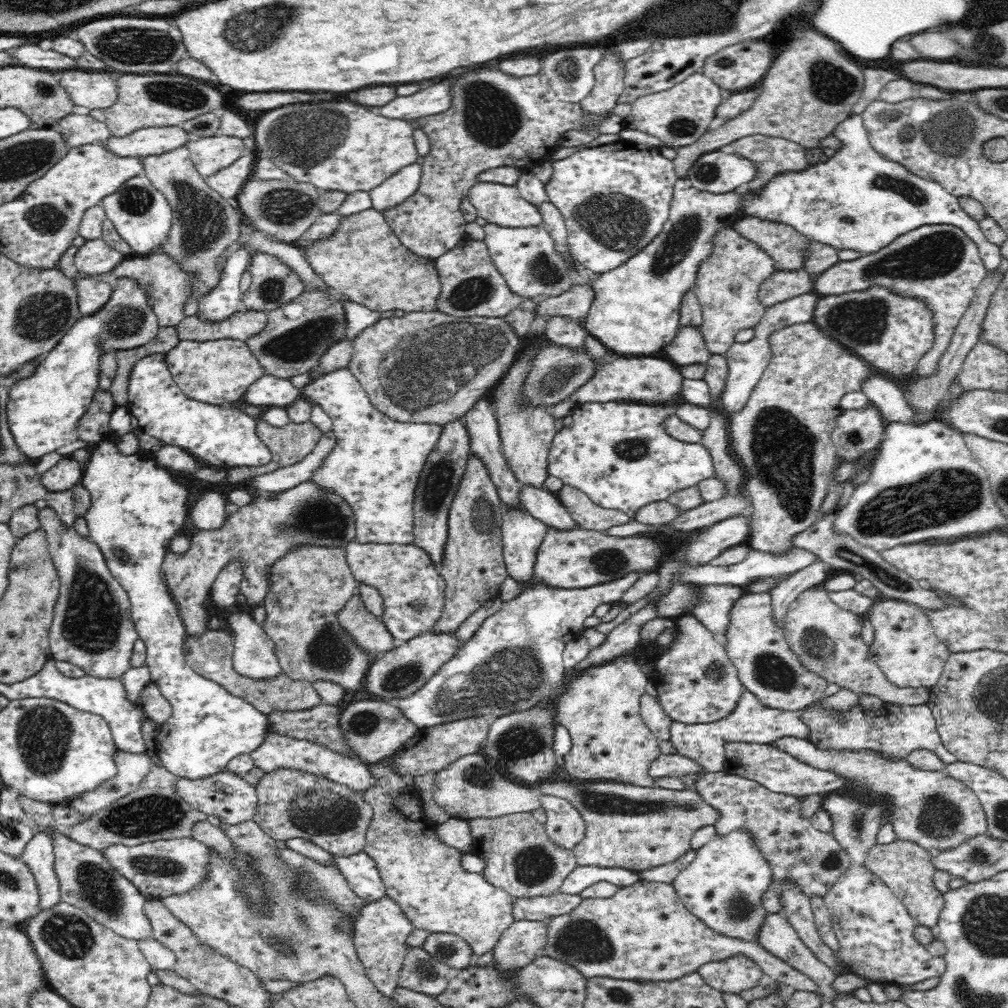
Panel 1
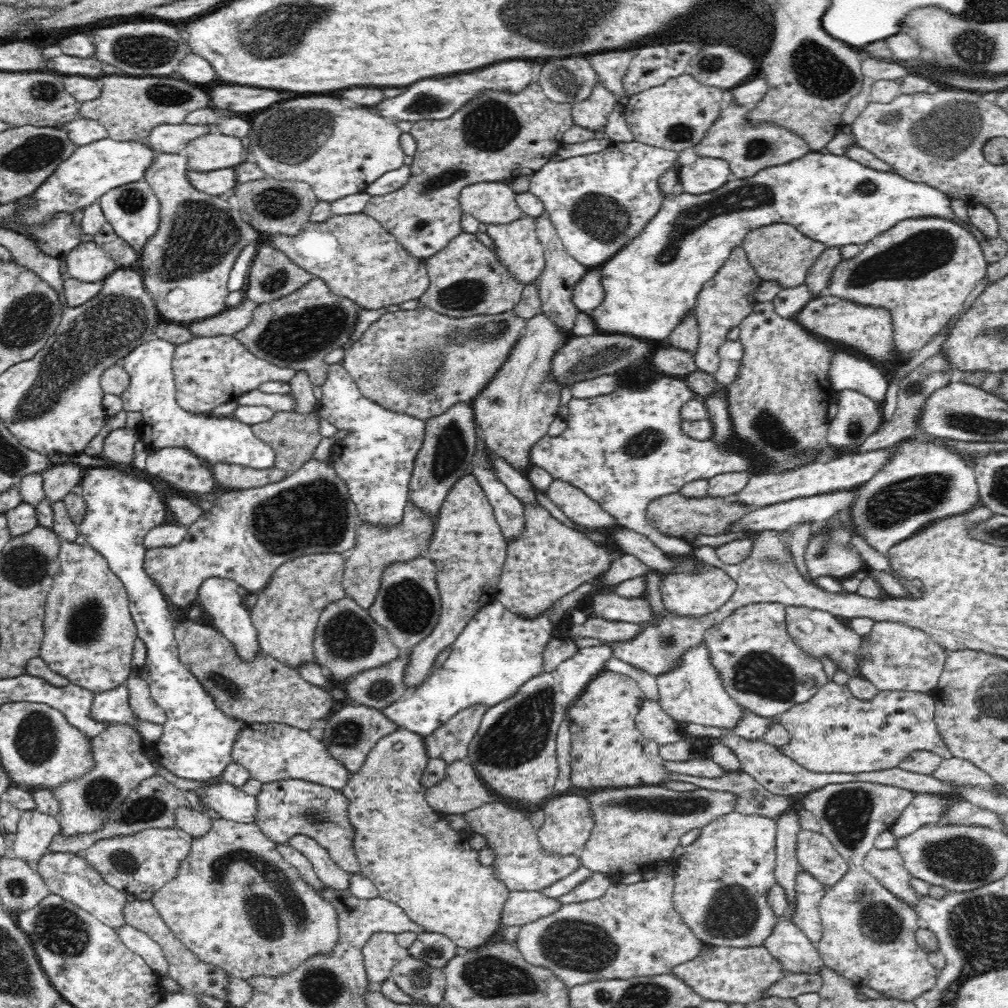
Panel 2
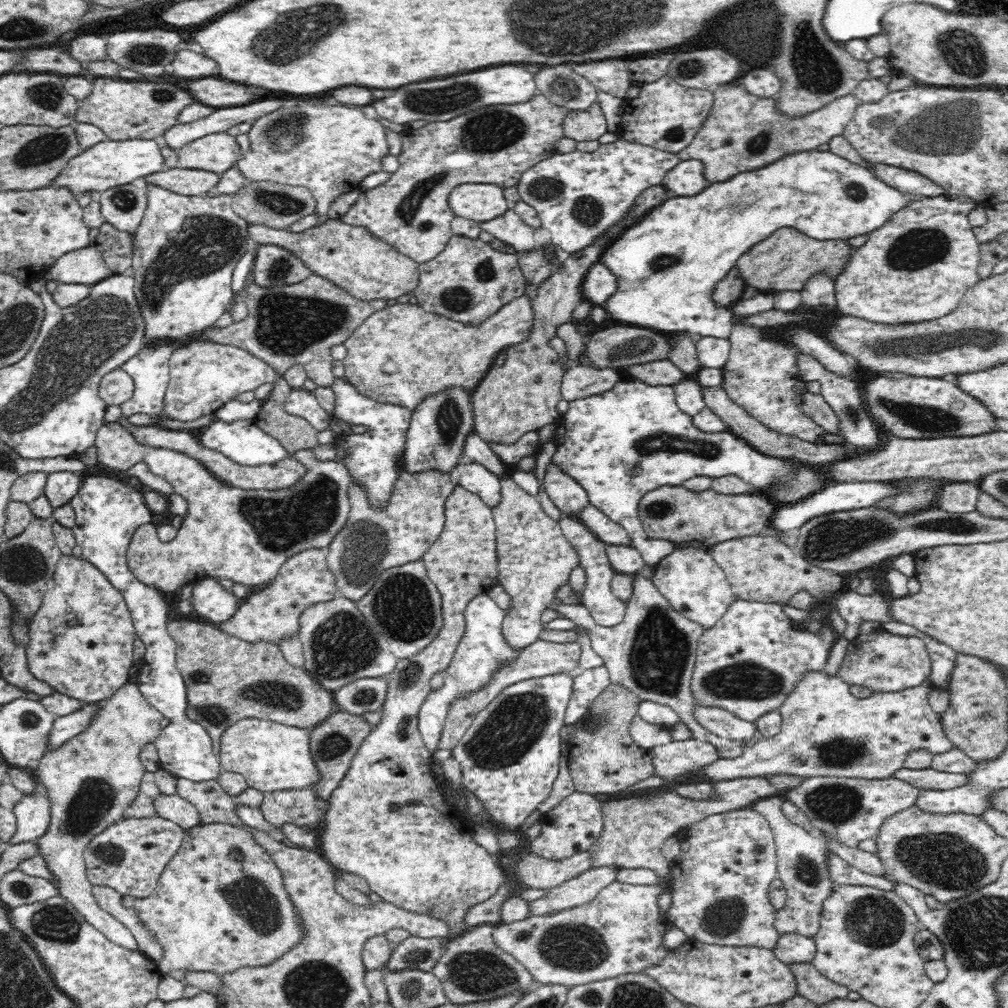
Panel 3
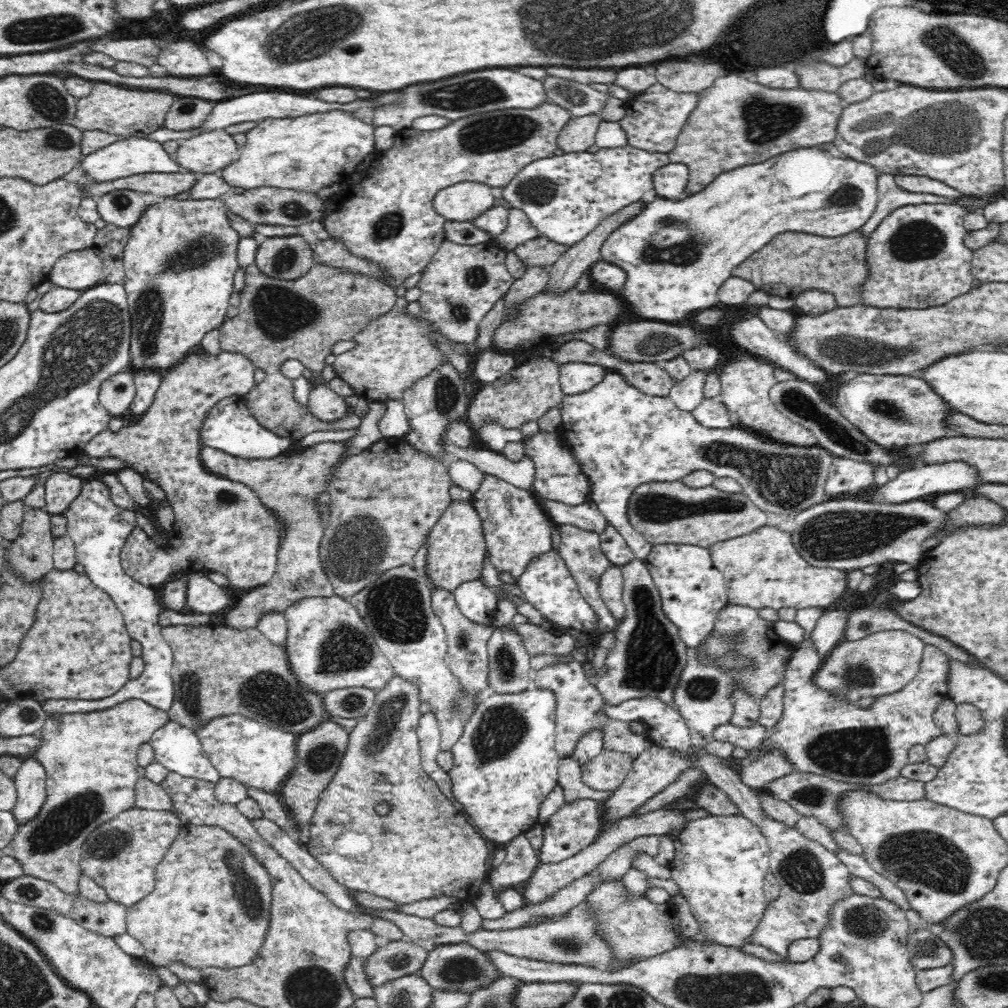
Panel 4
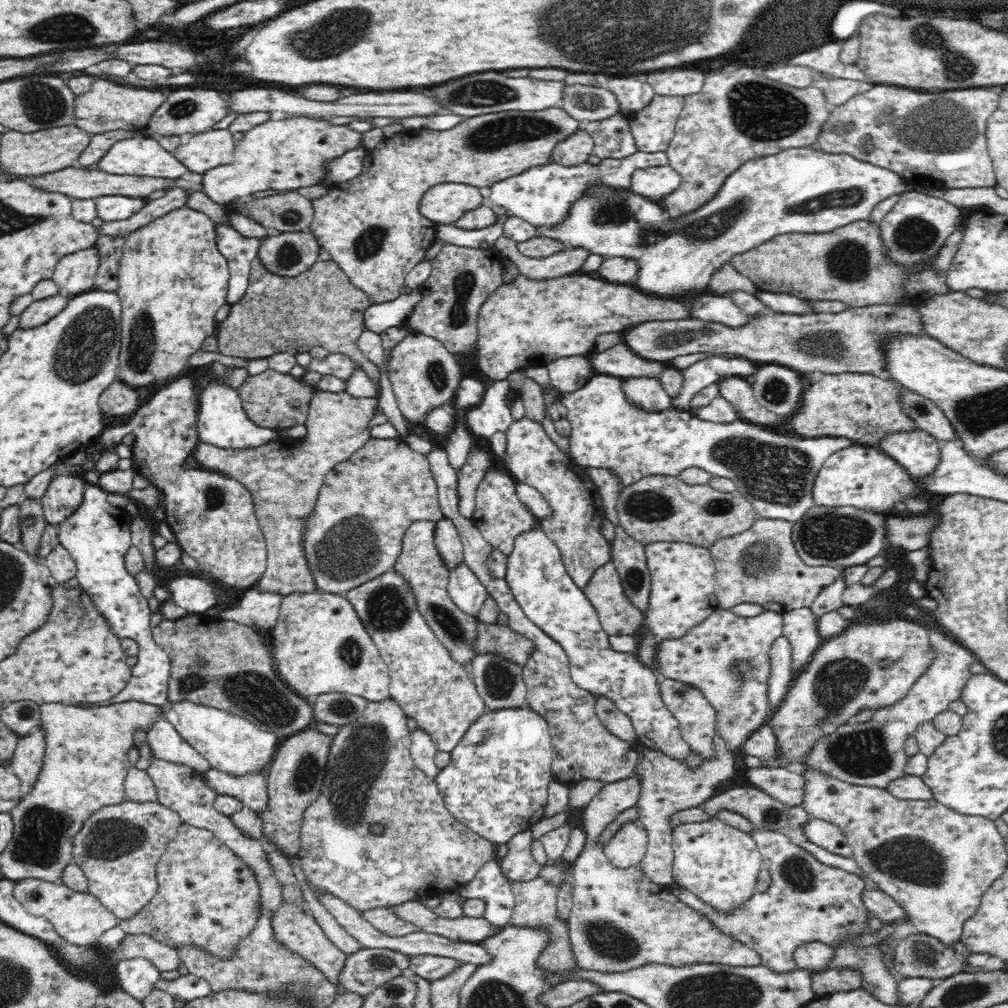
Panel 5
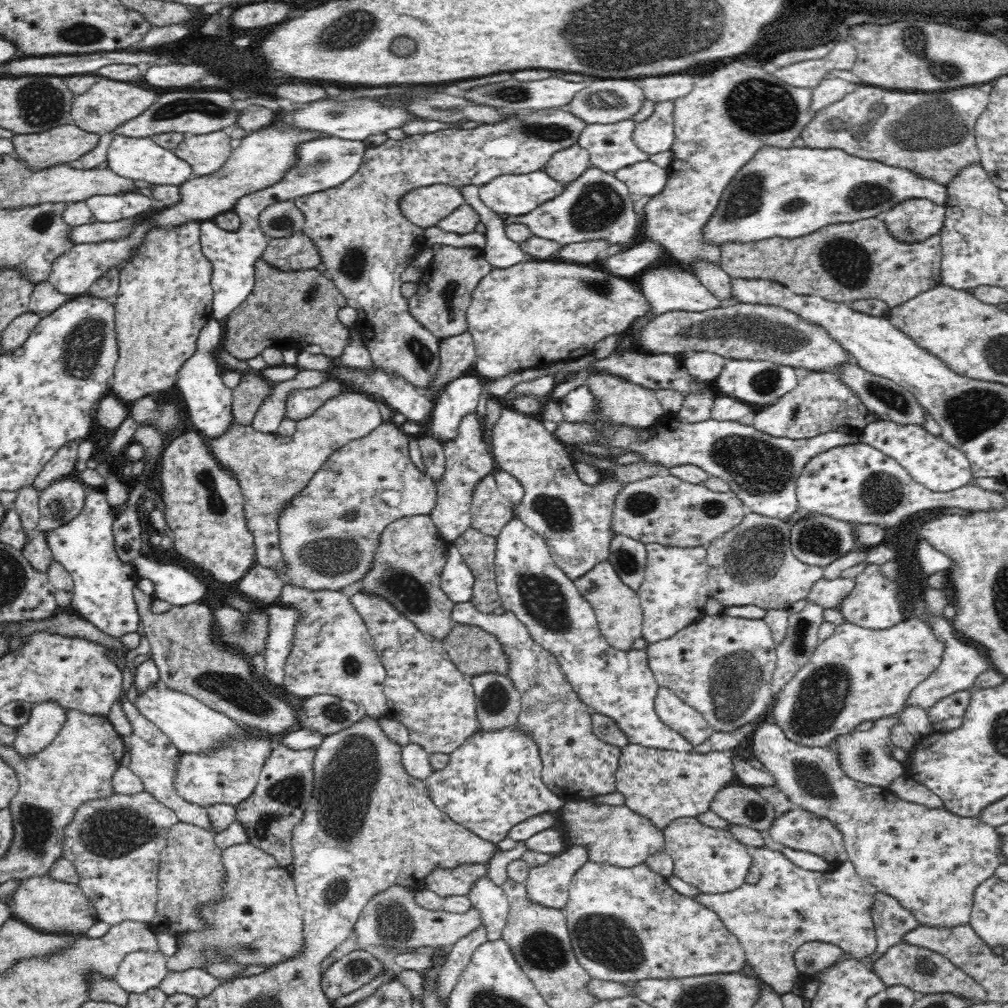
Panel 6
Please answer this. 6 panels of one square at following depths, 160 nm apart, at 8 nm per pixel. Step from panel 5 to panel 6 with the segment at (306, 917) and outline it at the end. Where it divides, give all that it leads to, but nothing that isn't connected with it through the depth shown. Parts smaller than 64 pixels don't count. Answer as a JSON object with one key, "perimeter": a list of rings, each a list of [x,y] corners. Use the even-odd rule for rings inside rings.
{"perimeter":[[[249,842],[246,844],[237,844],[234,846],[229,846],[228,848],[223,849],[222,855],[222,862],[224,868],[227,872],[227,877],[225,878],[225,885],[224,892],[225,892],[225,899],[221,902],[222,904],[218,904],[218,906],[208,906],[204,912],[202,912],[203,918],[213,926],[211,929],[206,929],[202,932],[192,932],[186,931],[180,934],[180,936],[176,936],[177,944],[178,944],[178,951],[174,956],[170,956],[166,958],[166,968],[168,971],[174,972],[182,972],[188,970],[190,968],[197,968],[200,969],[202,966],[202,962],[204,962],[204,955],[202,955],[202,948],[204,946],[215,946],[215,948],[219,948],[219,952],[223,952],[223,954],[227,954],[231,960],[237,960],[240,964],[278,964],[279,962],[286,962],[292,960],[294,957],[301,955],[303,953],[303,948],[305,947],[305,926],[304,921],[305,918],[303,917],[304,911],[302,911],[302,907],[300,907],[299,898],[295,889],[295,882],[294,879],[291,877],[291,874],[286,870],[284,866],[280,866],[278,861],[271,855],[268,854],[266,851],[250,844]]]}

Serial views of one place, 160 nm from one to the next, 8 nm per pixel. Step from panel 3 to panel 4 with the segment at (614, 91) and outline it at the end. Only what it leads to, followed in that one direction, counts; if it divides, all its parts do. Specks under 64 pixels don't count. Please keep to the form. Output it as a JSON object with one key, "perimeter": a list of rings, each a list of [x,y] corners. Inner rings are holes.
{"perimeter":[[[548,66],[546,72],[550,76],[574,80],[582,84],[617,85],[618,68],[570,68],[566,66]]]}

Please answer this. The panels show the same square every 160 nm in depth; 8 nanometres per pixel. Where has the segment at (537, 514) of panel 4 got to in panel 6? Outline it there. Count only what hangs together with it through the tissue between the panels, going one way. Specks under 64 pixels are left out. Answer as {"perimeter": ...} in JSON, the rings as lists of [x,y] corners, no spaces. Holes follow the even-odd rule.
{"perimeter":[[[488,474],[475,486],[471,515],[472,528],[496,538],[502,527],[516,517],[515,504],[498,490],[495,474]]]}

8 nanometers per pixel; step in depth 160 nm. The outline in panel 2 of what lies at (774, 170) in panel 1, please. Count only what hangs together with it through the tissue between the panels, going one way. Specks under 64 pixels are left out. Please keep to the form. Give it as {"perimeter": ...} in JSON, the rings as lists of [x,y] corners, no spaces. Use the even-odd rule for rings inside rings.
{"perimeter":[[[733,100],[728,108],[721,110],[703,141],[694,147],[694,152],[702,157],[722,158],[728,162],[735,179],[752,178],[760,170],[790,164],[809,154],[808,143],[802,137],[772,123],[750,125],[746,119],[748,112],[748,107],[736,105]]]}

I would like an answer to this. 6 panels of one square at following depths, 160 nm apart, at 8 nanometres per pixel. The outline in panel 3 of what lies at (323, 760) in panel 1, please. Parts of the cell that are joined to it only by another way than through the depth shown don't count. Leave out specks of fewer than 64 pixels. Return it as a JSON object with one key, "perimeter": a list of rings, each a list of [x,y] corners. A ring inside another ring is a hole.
{"perimeter":[[[247,718],[229,726],[222,734],[220,748],[221,771],[236,772],[245,779],[249,787],[262,792],[274,792],[286,788],[308,788],[322,780],[322,771],[314,763],[310,748],[310,732],[302,727],[288,726],[278,722]]]}

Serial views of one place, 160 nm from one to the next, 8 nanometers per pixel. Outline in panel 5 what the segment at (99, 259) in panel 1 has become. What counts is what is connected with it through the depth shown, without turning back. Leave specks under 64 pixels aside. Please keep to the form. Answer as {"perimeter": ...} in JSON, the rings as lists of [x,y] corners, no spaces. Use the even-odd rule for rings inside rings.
{"perimeter":[[[94,246],[67,254],[58,261],[51,279],[64,292],[74,295],[86,293],[94,289],[99,260],[98,249]]]}

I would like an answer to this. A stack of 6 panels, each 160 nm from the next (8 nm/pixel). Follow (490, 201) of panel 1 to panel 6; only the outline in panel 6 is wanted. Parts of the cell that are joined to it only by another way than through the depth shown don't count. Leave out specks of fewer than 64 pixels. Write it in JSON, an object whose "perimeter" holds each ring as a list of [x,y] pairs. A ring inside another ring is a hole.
{"perimeter":[[[438,184],[412,190],[402,198],[400,207],[410,223],[428,229],[450,217],[464,204],[466,200],[460,188]]]}

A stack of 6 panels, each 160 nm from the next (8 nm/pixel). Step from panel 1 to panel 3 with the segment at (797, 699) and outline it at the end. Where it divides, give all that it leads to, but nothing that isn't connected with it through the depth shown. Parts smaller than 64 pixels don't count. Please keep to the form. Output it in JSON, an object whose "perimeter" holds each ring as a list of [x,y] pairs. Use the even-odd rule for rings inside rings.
{"perimeter":[[[736,599],[718,622],[700,635],[697,643],[696,666],[691,679],[692,695],[700,705],[726,709],[742,720],[755,722],[766,713],[779,711],[796,685],[808,674],[824,672],[831,647],[840,638],[828,624],[824,634],[816,636],[793,628],[783,605]]]}

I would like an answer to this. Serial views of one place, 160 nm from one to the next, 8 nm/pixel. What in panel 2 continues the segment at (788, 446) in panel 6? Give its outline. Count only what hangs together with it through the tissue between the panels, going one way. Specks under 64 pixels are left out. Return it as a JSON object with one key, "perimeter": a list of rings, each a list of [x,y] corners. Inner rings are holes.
{"perimeter":[[[666,376],[658,378],[657,380],[652,380],[644,386],[618,386],[614,392],[610,394],[603,394],[594,398],[574,398],[569,401],[567,404],[569,412],[568,416],[565,417],[565,420],[568,424],[568,427],[561,436],[550,436],[546,435],[544,438],[541,438],[531,450],[531,464],[539,466],[544,470],[547,470],[552,478],[555,478],[559,481],[564,481],[570,483],[572,486],[579,488],[587,494],[590,498],[593,498],[606,512],[609,512],[616,520],[617,526],[624,529],[630,529],[644,536],[647,536],[652,542],[656,543],[658,548],[661,548],[661,551],[668,556],[686,556],[693,555],[693,548],[683,538],[680,537],[670,537],[668,534],[660,532],[657,528],[654,528],[649,524],[647,518],[645,517],[645,512],[647,506],[650,504],[650,501],[654,499],[665,497],[666,495],[672,493],[679,493],[680,489],[688,484],[689,482],[695,480],[708,480],[717,474],[726,474],[730,472],[744,472],[750,468],[750,459],[746,458],[744,454],[740,454],[740,451],[731,450],[730,447],[718,447],[712,439],[706,439],[705,441],[699,441],[698,439],[692,438],[681,432],[681,423],[682,417],[680,416],[681,408],[684,406],[685,402],[689,400],[698,399],[698,401],[703,400],[702,396],[696,394],[688,385],[687,382],[680,377]],[[622,554],[601,577],[595,580],[592,585],[592,590],[584,594],[581,599],[577,600],[577,604],[573,609],[584,610],[586,604],[592,606],[593,596],[597,595],[600,591],[606,589],[614,591],[621,582],[645,575],[649,571],[649,568],[635,556]]]}

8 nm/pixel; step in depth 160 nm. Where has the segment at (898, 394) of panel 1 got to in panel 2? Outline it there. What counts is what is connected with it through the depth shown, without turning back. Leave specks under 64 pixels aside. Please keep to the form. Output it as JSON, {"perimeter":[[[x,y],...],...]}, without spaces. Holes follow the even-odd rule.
{"perimeter":[[[836,351],[829,368],[829,382],[834,391],[856,390],[880,403],[885,400],[891,384],[870,360],[860,360],[850,354]]]}

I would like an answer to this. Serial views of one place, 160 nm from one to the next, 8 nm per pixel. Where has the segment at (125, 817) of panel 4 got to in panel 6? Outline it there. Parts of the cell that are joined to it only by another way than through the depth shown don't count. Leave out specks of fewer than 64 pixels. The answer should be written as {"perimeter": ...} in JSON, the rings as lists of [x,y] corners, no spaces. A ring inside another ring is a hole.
{"perimeter":[[[146,791],[133,795],[116,793],[78,807],[74,820],[64,830],[63,856],[76,867],[80,890],[94,905],[100,921],[111,925],[124,921],[152,922],[158,902],[158,856],[166,847],[170,828],[178,822],[179,818],[171,808]]]}

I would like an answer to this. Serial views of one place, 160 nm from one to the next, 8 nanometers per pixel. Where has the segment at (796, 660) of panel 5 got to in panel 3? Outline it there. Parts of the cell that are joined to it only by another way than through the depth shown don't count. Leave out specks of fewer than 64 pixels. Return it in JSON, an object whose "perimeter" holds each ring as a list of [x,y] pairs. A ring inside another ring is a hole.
{"perimeter":[[[814,672],[808,674],[806,678],[802,679],[797,685],[796,690],[788,696],[786,702],[783,703],[783,706],[779,709],[781,714],[781,729],[776,736],[772,738],[760,738],[757,737],[753,742],[749,743],[743,749],[743,753],[734,759],[716,759],[715,762],[704,766],[698,770],[698,774],[708,780],[710,783],[718,781],[727,781],[734,779],[742,778],[760,778],[768,775],[774,774],[788,774],[795,775],[804,778],[808,777],[824,777],[824,778],[860,778],[866,780],[872,779],[888,779],[891,778],[898,770],[901,770],[904,767],[906,757],[908,753],[913,750],[929,750],[932,754],[942,754],[950,749],[954,749],[952,742],[946,736],[944,732],[944,727],[940,722],[939,715],[934,713],[932,706],[929,704],[929,695],[933,690],[934,685],[930,682],[920,685],[917,687],[912,687],[907,690],[902,690],[902,692],[882,692],[882,693],[873,693],[869,698],[855,698],[850,694],[849,685],[846,684],[842,679],[831,678],[828,674],[824,672]]]}

